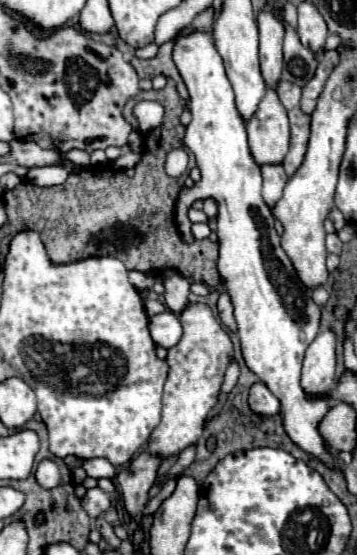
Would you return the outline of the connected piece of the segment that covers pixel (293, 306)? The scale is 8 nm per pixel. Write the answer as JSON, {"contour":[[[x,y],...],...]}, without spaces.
{"contour":[[[203,32],[179,36],[173,60],[187,84],[189,110],[193,114],[183,142],[195,154],[197,168],[201,170],[201,180],[191,188],[183,188],[177,196],[177,228],[181,238],[187,242],[187,236],[191,236],[191,222],[187,218],[191,204],[205,198],[213,198],[217,202],[217,270],[227,294],[231,296],[245,364],[279,398],[285,430],[291,440],[305,452],[323,460],[327,466],[333,466],[335,460],[327,452],[317,430],[321,418],[329,410],[329,400],[327,396],[307,396],[299,384],[305,346],[309,346],[319,334],[321,312],[313,298],[307,296],[309,288],[297,278],[289,256],[283,252],[279,234],[273,228],[275,218],[261,198],[261,168],[249,152],[245,122],[235,108],[233,88],[227,80],[223,60],[209,34]]]}

